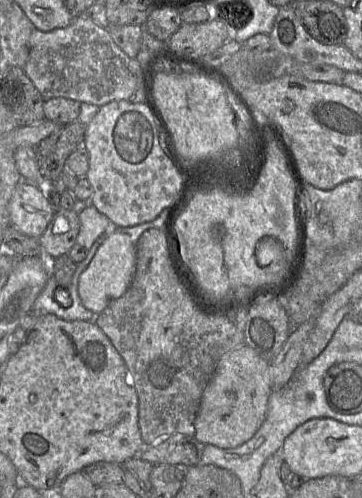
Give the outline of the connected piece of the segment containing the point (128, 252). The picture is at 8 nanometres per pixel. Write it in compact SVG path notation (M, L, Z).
M120 231L111 232L79 277L78 294L83 306L94 314L99 314L112 301L121 297L131 285L136 262L136 245L131 237Z

